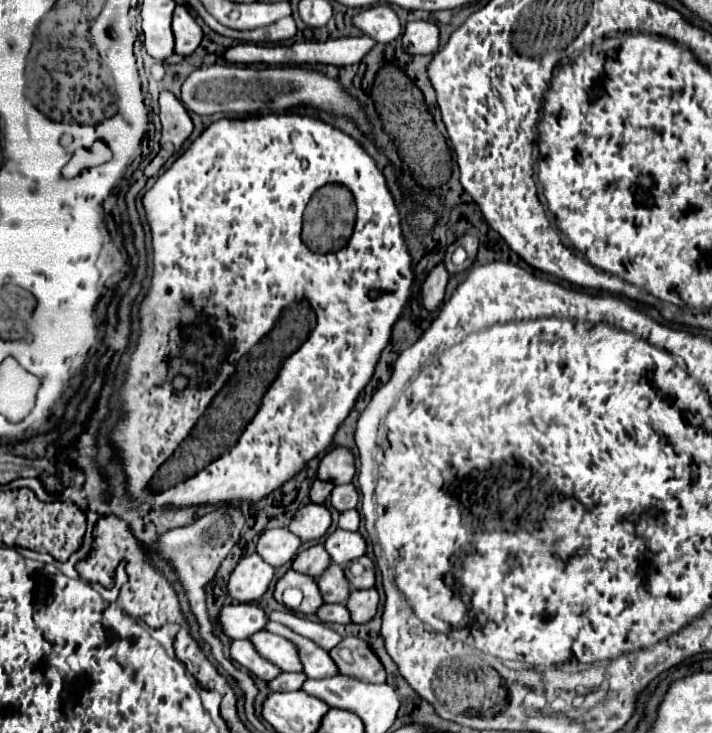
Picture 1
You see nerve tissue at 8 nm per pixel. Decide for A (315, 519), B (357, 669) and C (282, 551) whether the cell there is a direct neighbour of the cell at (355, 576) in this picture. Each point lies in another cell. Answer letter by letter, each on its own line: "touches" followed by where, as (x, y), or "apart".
A: apart
B: apart
C: apart

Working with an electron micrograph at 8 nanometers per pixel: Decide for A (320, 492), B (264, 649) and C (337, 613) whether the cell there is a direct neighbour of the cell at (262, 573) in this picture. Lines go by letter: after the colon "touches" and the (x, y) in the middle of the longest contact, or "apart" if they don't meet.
A: apart
B: apart
C: apart

